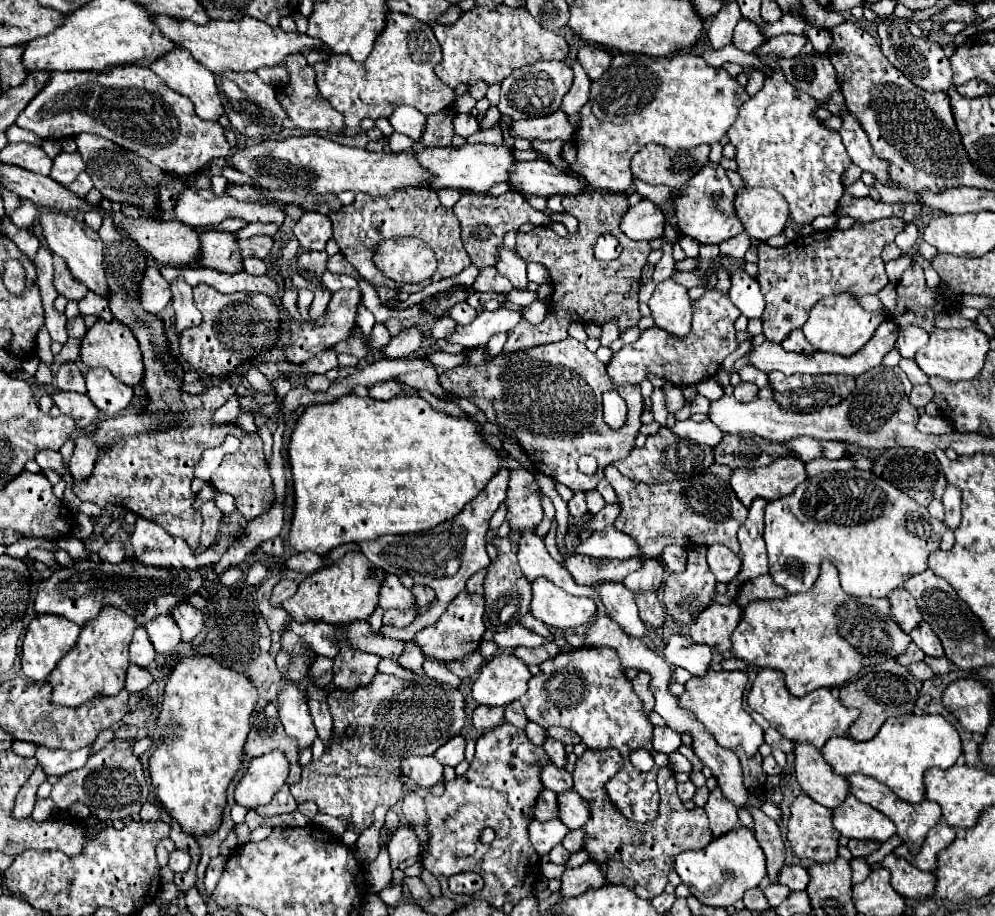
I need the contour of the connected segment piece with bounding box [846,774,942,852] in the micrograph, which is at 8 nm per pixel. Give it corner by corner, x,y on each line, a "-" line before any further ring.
850,774
848,778
848,786
850,786
850,794
854,794
860,802
864,804
870,804
872,808
880,810
882,814
886,814
894,824
896,824
896,834
904,840
904,844
910,848
910,852
918,852
920,844
924,842
924,836
928,834
928,830
932,826
936,826
942,818
942,812
940,812
940,806
932,800
922,800
918,804
908,804
904,800
900,800
896,794
892,794
888,790
888,786
880,784
876,778
872,776
864,776
864,774

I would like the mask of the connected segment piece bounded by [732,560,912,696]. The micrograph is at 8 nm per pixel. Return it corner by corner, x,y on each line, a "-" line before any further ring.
824,560
820,576
812,590
804,594
788,594
784,600
752,602
744,606
744,618
732,634
732,652
736,658
758,668
776,668
786,676
786,686
794,696
804,696
816,688
844,686
864,666
874,666
906,652
912,638
890,618
888,598
856,598
840,588
838,570

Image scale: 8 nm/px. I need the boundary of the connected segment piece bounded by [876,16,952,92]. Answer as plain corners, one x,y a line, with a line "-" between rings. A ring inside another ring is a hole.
896,16
878,18
876,32
880,38
882,52
892,66
896,66
904,76
908,76
920,88
926,88
930,92
936,92
936,90
948,92
948,88
952,86
952,70
940,44
912,36
912,32
908,30
908,20
896,18

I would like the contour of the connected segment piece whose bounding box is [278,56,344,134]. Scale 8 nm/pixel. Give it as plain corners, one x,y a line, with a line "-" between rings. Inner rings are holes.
292,56
292,60
288,60
288,64
284,66
290,72
290,82
282,90
278,90
278,100
286,108
290,120
302,130
324,130
330,134
338,134
340,124
344,124
344,118
320,96
314,84
314,68
306,62
304,56

